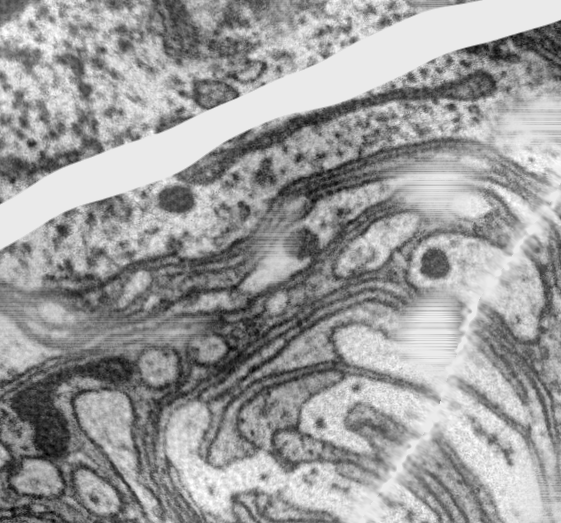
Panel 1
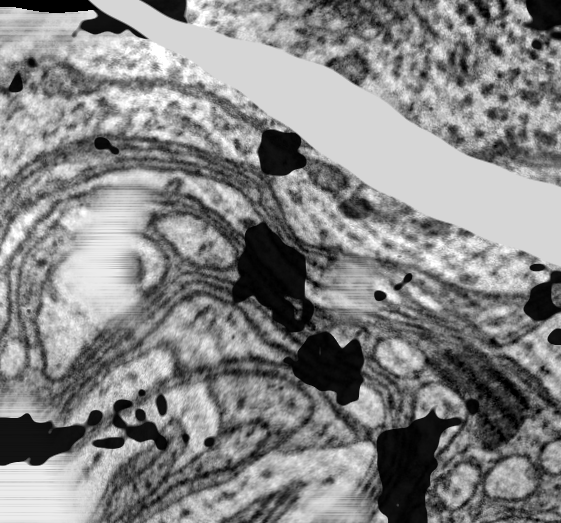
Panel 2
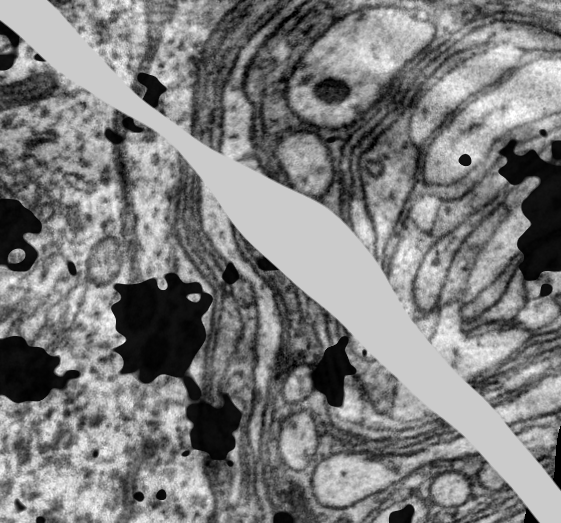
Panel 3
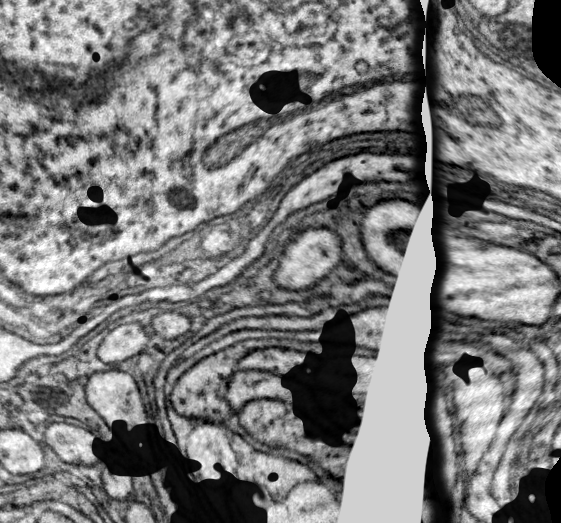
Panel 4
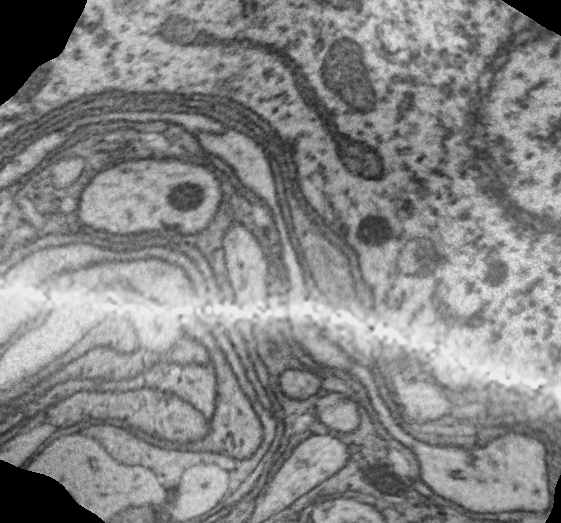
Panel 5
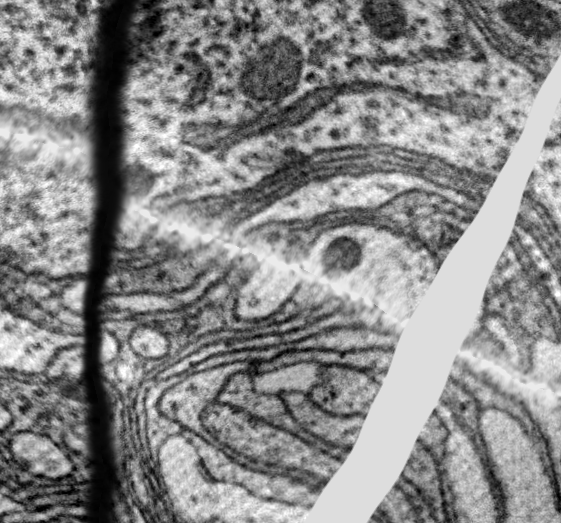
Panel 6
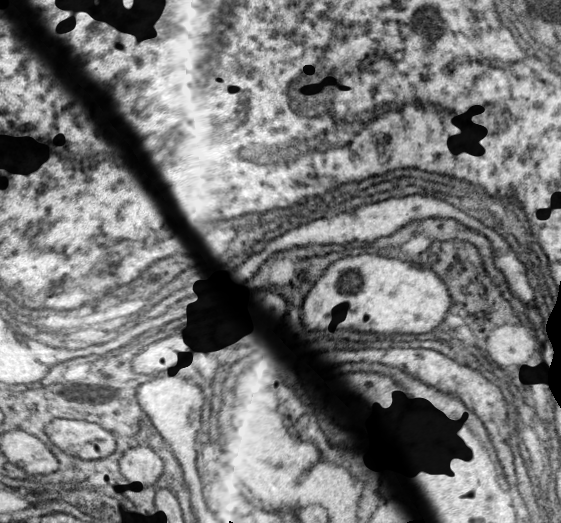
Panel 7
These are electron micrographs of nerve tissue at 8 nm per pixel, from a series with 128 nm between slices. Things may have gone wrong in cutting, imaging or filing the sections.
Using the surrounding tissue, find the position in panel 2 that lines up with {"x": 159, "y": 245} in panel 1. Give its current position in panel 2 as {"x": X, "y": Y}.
{"x": 379, "y": 246}

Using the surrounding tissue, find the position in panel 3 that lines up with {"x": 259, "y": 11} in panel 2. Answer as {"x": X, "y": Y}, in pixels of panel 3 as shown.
{"x": 58, "y": 172}

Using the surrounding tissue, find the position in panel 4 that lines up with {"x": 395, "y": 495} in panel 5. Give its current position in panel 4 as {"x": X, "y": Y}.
{"x": 36, "y": 402}

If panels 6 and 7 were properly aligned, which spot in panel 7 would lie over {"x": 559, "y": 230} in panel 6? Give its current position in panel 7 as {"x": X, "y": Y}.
{"x": 537, "y": 229}

